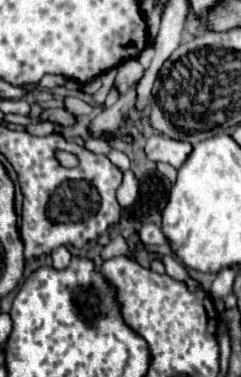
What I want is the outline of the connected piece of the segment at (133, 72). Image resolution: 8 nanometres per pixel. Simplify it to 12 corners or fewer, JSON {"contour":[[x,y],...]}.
{"contour":[[136,59],[118,67],[112,89],[124,95],[144,75]]}

